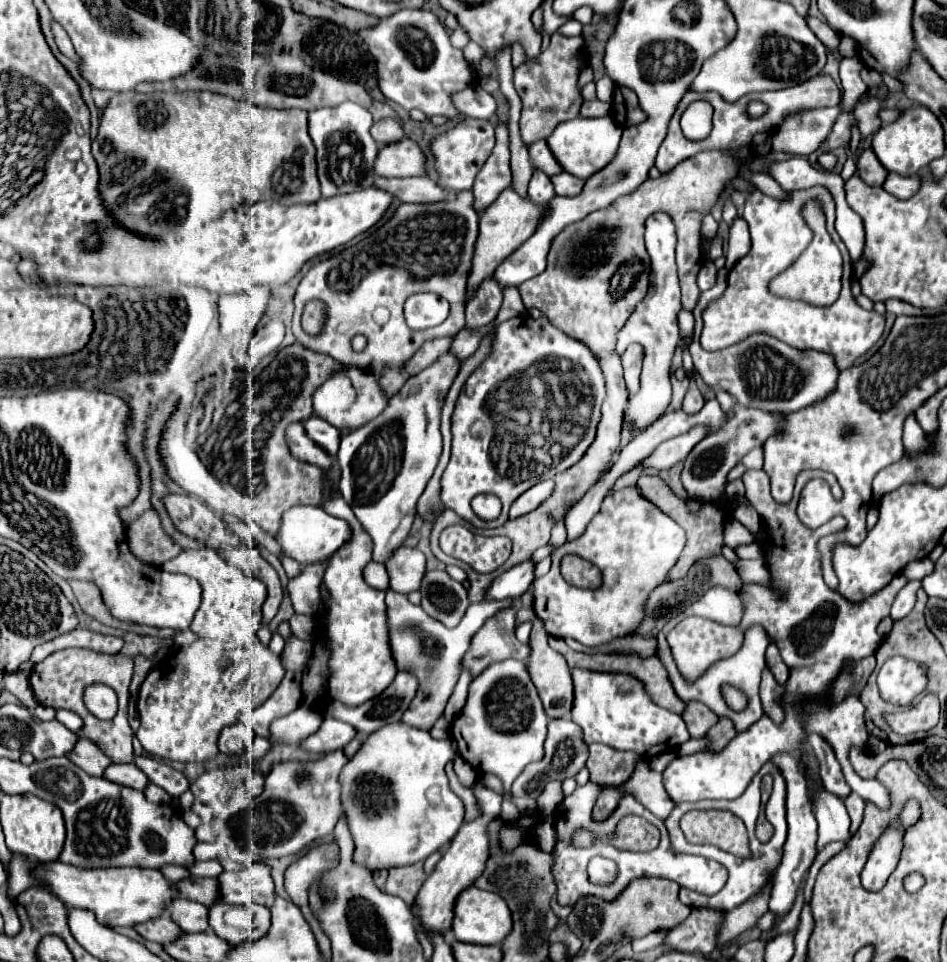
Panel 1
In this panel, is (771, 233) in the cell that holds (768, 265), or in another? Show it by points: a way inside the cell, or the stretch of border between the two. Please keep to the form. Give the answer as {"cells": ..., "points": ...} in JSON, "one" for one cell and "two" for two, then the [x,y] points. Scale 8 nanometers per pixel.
{"cells":"one","points":[[778,252]]}

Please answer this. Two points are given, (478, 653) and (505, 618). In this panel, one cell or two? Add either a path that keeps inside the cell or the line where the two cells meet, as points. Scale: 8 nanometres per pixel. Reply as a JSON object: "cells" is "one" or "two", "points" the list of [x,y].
{"cells":"one","points":[[491,635]]}

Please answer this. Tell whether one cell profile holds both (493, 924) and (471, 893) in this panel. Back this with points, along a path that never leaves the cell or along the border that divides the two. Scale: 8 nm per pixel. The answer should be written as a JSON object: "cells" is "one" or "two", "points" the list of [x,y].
{"cells":"one","points":[[473,913],[475,905]]}

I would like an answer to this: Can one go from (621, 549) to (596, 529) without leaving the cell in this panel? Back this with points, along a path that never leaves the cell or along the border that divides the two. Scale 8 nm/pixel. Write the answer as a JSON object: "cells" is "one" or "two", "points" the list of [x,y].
{"cells":"one","points":[[612,535]]}

